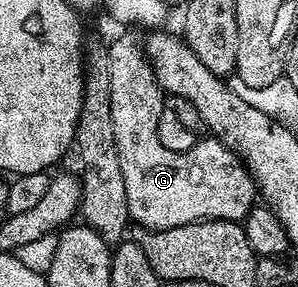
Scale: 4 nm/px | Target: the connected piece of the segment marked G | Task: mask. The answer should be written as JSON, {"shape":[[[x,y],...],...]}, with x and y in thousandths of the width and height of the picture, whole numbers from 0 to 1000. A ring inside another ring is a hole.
{"shape":[[[406,108],[383,136],[379,157],[362,160],[359,220],[359,247],[372,254],[372,415],[386,425],[386,498],[399,526],[399,582],[413,582],[436,774],[510,801],[638,784],[644,770],[819,774],[829,746],[856,725],[869,676],[836,589],[792,533],[711,470],[691,474],[691,491],[688,481],[664,488],[661,505],[624,533],[577,533],[534,498],[534,401],[560,376],[560,352],[537,307],[473,310],[473,254],[503,251],[500,206],[477,132],[446,115],[456,111]]]}

